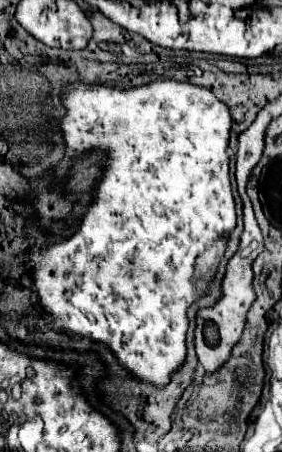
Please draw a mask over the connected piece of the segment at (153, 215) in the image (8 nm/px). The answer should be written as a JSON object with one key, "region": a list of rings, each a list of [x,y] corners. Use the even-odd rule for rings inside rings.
{"region":[[[163,80],[163,82],[151,82],[141,88],[131,88],[131,90],[111,90],[105,86],[89,86],[85,82],[75,82],[63,90],[63,104],[67,108],[65,118],[61,120],[61,130],[71,142],[67,142],[65,148],[65,158],[57,164],[55,174],[61,178],[69,172],[69,166],[77,156],[83,154],[83,150],[97,148],[105,154],[103,164],[105,172],[99,182],[95,202],[87,210],[79,230],[63,244],[55,244],[49,248],[31,248],[29,254],[29,264],[33,268],[33,280],[35,280],[35,290],[39,296],[39,306],[45,312],[45,326],[53,324],[55,328],[63,328],[69,334],[81,334],[87,338],[93,338],[97,342],[107,344],[115,356],[119,358],[121,364],[125,364],[135,378],[153,382],[155,386],[163,386],[169,382],[169,374],[177,370],[183,360],[185,360],[185,332],[187,332],[187,308],[203,294],[205,286],[209,284],[211,276],[217,270],[217,264],[223,256],[225,242],[229,232],[235,228],[235,200],[231,194],[231,182],[229,182],[229,156],[227,156],[227,144],[229,144],[229,128],[231,128],[231,116],[229,108],[219,102],[209,90],[189,84],[189,82],[173,82],[173,80]]]}

